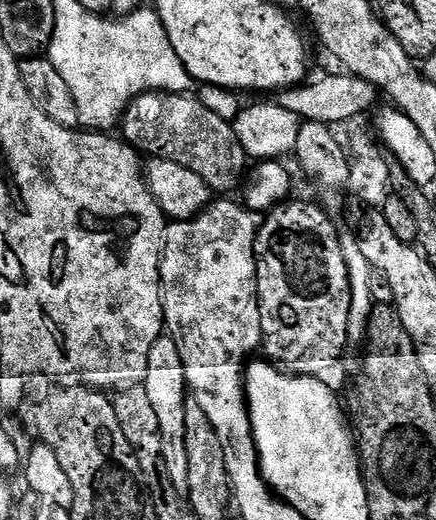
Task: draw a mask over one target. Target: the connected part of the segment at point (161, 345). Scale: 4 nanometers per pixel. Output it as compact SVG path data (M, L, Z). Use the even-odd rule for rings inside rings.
M170 336L158 338L153 348L149 348L149 364L141 385L149 396L149 404L153 404L157 424L161 424L161 456L165 456L165 468L176 489L186 491L189 460L185 456L185 404L189 401L189 391L181 352L177 352L177 344Z

